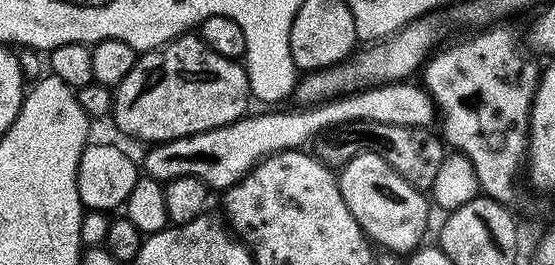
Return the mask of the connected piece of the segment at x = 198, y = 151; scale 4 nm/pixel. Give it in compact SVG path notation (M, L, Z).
M410 80L386 82L382 86L367 86L365 90L331 98L329 102L320 102L317 106L286 111L274 108L271 109L274 110L271 114L251 113L215 130L151 145L147 149L150 151L147 152L146 159L141 159L140 166L145 177L155 178L163 184L180 176L192 176L199 178L207 188L214 189L215 186L219 192L225 192L262 159L270 157L271 154L280 154L283 150L305 147L305 142L313 143L322 136L317 134L322 134L333 126L345 128L351 124L379 122L384 125L429 127L433 118L435 121L436 107L425 89L418 84L413 86L414 84Z

